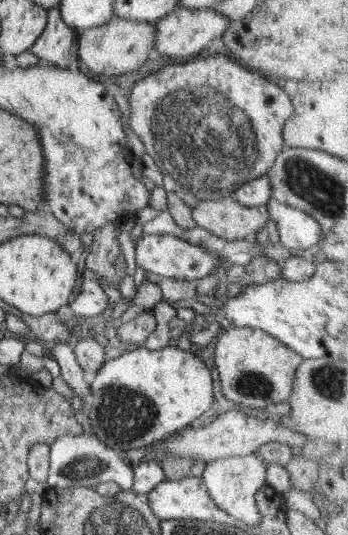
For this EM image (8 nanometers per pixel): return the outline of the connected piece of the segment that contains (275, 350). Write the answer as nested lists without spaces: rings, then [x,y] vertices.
[[[225,324],[215,340],[214,374],[222,385],[222,393],[235,407],[249,411],[287,401],[302,357],[268,332],[254,327]]]

